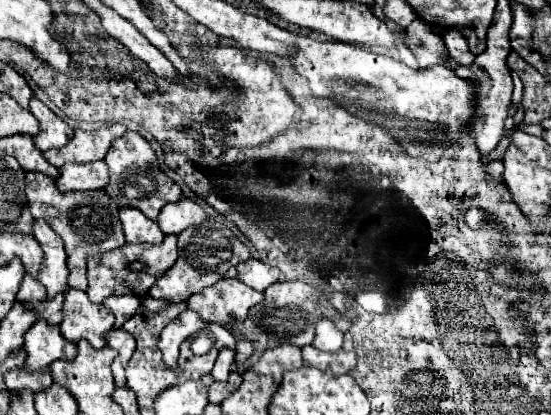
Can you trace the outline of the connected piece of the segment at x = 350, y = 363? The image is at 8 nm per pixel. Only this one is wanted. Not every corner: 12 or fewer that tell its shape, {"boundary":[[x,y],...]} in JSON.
{"boundary":[[347,332],[343,348],[321,352],[303,346],[309,366],[347,374],[355,366],[353,338]]}

